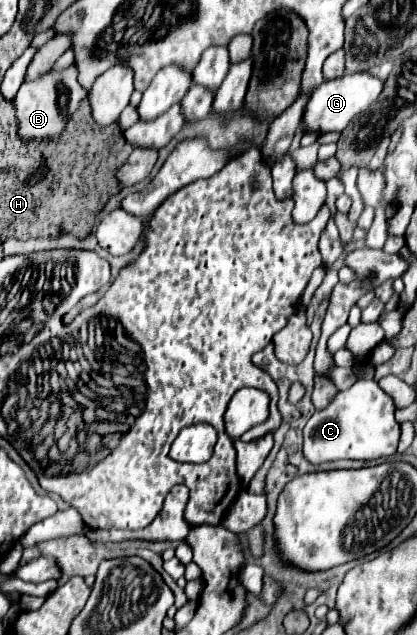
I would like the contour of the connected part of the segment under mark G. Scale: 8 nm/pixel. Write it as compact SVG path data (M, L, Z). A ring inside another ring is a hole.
M354 72L354 74L346 74L342 78L336 80L324 80L322 86L318 86L318 90L314 90L314 94L310 96L308 104L306 104L306 112L302 114L302 130L304 132L342 132L348 122L362 114L382 92L382 82L374 76L370 76L368 72Z

